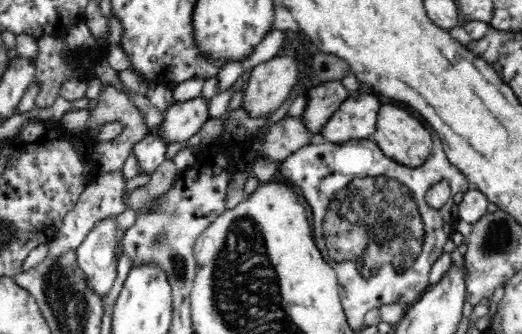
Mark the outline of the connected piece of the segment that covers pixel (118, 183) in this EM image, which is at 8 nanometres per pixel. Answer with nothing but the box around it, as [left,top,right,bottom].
[48,169,129,256]

